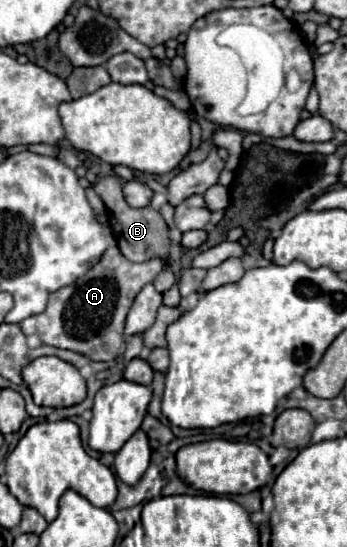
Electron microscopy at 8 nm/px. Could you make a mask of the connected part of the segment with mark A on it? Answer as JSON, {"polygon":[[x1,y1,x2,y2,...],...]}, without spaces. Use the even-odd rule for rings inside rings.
{"polygon":[[113,246,105,252,99,264,95,264,85,276,73,282,71,290,69,286,65,286,53,292,47,310,37,316,25,318,25,322,21,322,21,330,27,336,37,334,43,344,65,348,91,360,115,360,125,352,123,326,135,296,165,268,167,264,159,258,143,264,129,262,125,260,125,256,121,256,119,248]]}

